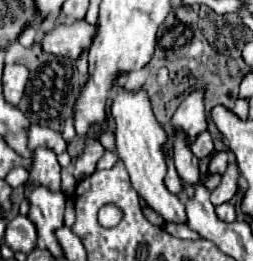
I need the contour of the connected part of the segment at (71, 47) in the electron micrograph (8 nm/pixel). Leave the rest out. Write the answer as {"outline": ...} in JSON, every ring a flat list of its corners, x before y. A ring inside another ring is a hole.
{"outline":[[85,20,69,22,69,24,59,24,53,30,45,32,39,44,43,52,77,58,83,48,89,48,93,36,95,36,95,26,89,26]]}

